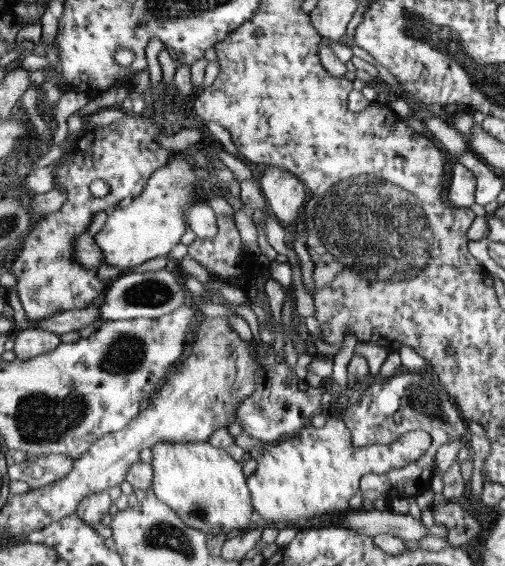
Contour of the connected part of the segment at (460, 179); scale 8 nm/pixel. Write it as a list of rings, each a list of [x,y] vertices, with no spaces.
[[[452,162],[450,166],[452,176],[448,185],[448,203],[450,206],[469,208],[475,203],[476,184],[475,175],[471,169],[460,163]]]

